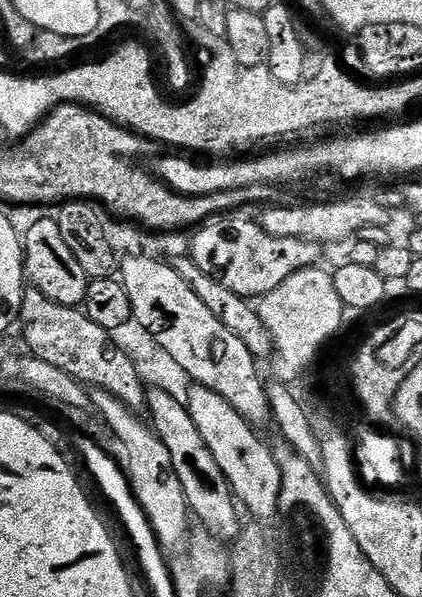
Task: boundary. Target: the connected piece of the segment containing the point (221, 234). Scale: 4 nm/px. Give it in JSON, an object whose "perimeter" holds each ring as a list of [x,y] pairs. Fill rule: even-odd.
{"perimeter":[[[221,214],[213,219],[205,220],[191,233],[192,249],[190,255],[198,262],[201,270],[206,270],[222,286],[234,290],[239,296],[247,295],[252,298],[264,297],[286,278],[303,268],[314,268],[321,263],[321,245],[314,240],[303,240],[293,236],[275,236],[269,232],[263,223],[251,224],[244,214]],[[245,260],[248,265],[243,268],[240,263]],[[244,276],[244,284],[240,279]]]}

